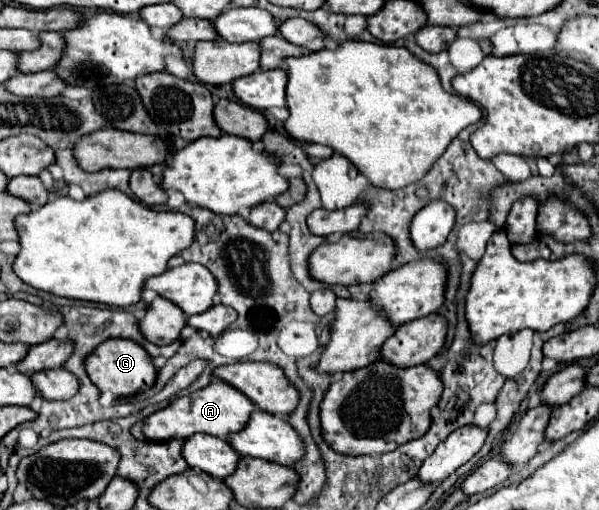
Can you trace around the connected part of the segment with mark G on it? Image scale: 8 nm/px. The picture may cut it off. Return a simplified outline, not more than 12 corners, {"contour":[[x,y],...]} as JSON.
{"contour":[[107,339],[85,359],[99,391],[117,399],[157,377],[147,351]]}

